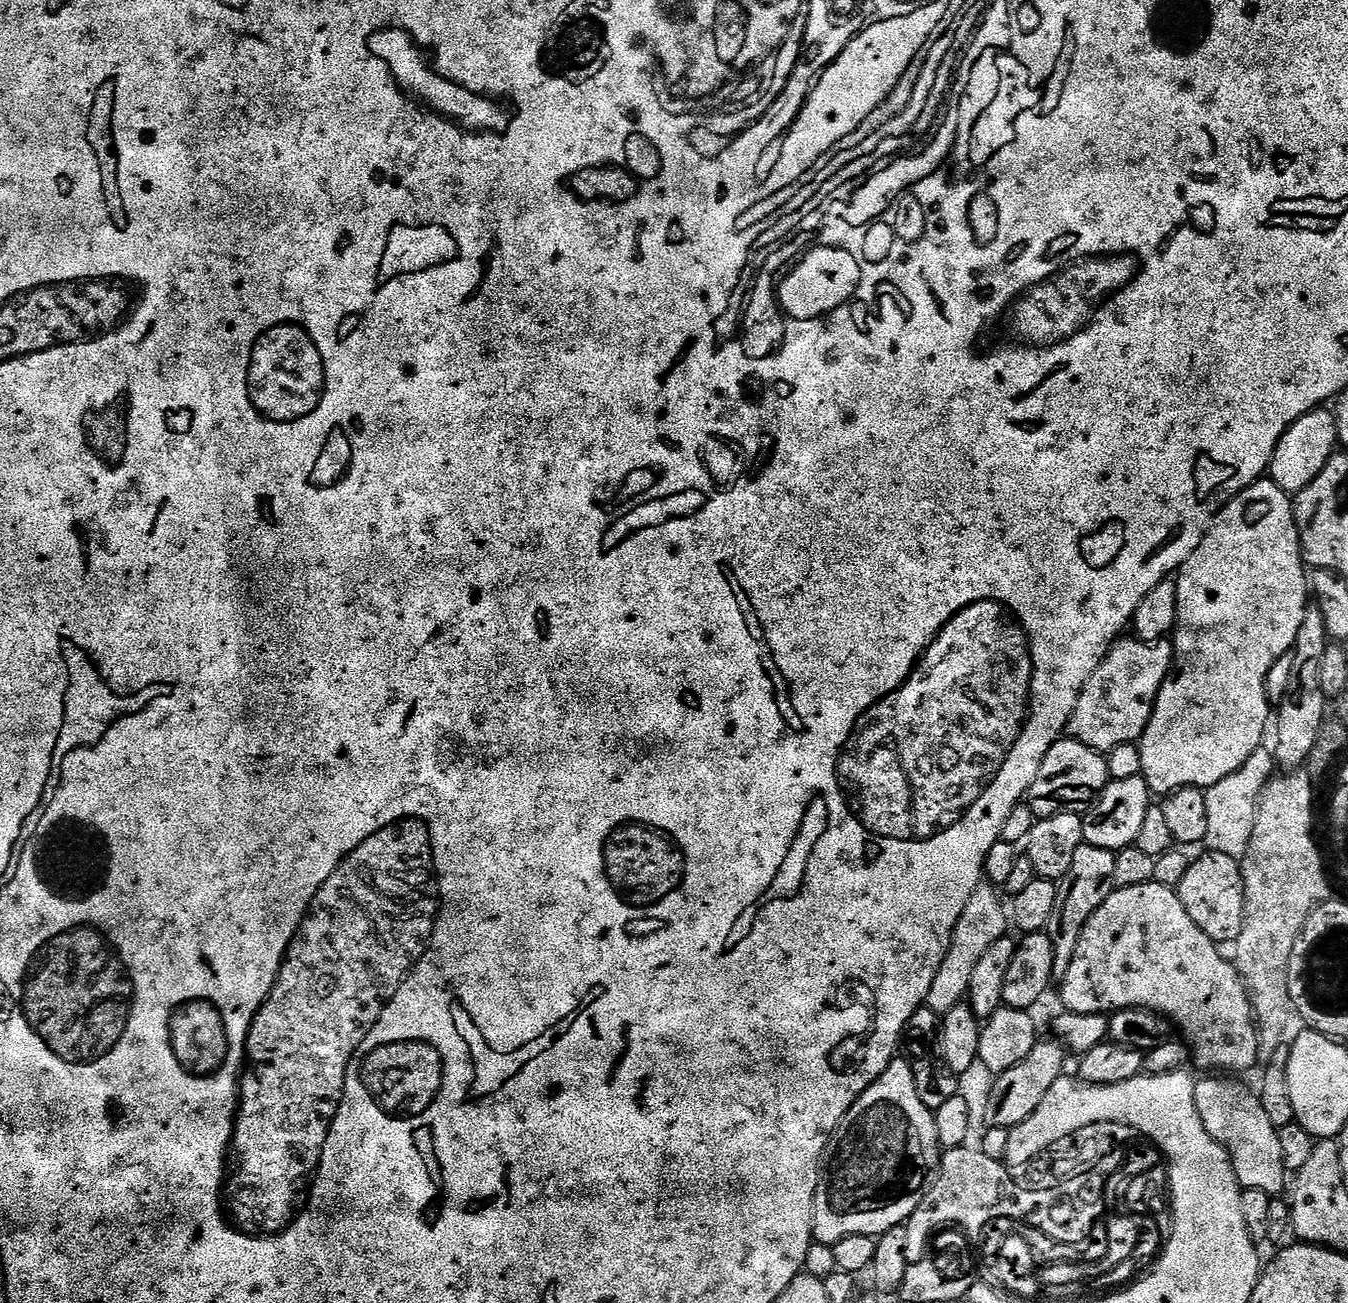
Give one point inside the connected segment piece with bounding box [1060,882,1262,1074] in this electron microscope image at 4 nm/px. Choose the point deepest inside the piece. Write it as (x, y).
(1140, 949)

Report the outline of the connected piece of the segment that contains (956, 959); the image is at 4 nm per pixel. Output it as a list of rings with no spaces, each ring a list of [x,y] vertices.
[[[981,882],[970,894],[970,902],[966,902],[966,910],[962,910],[962,918],[958,918],[958,926],[952,935],[952,945],[934,978],[934,986],[930,986],[930,994],[926,1001],[927,1011],[943,1014],[954,1010],[954,1006],[965,1003],[970,986],[970,978],[974,974],[974,966],[978,966],[978,958],[998,942],[998,938],[1009,935],[1010,912],[1000,901],[995,887]]]

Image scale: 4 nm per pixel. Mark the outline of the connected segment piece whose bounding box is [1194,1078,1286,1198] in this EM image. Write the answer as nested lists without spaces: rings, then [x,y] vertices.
[[[1220,1078],[1224,1080],[1196,1080],[1194,1102],[1198,1106],[1198,1114],[1206,1126],[1206,1130],[1222,1145],[1232,1157],[1234,1174],[1238,1178],[1241,1189],[1257,1188],[1267,1196],[1279,1197],[1284,1188],[1284,1163],[1282,1162],[1282,1146],[1278,1143],[1278,1129],[1262,1106],[1259,1095],[1252,1092],[1236,1078]]]

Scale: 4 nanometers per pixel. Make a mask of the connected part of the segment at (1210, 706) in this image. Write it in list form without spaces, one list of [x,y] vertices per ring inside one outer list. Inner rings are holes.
[[[1261,478],[1255,484],[1251,484],[1245,492],[1237,494],[1217,514],[1216,519],[1208,528],[1208,533],[1202,538],[1198,550],[1194,550],[1194,554],[1190,554],[1190,558],[1175,577],[1175,581],[1178,590],[1178,614],[1174,629],[1174,671],[1171,673],[1170,679],[1162,686],[1150,722],[1138,741],[1142,754],[1143,778],[1148,783],[1149,790],[1160,798],[1167,796],[1169,792],[1177,792],[1180,788],[1206,790],[1210,786],[1222,782],[1222,778],[1237,772],[1260,748],[1265,732],[1269,731],[1268,676],[1275,664],[1295,649],[1298,630],[1302,630],[1302,622],[1310,607],[1310,576],[1306,571],[1304,556],[1300,553],[1300,535],[1296,529],[1293,497],[1282,491],[1270,478]]]

